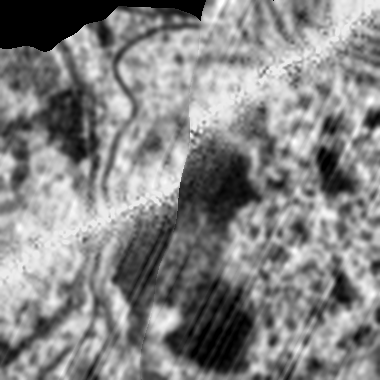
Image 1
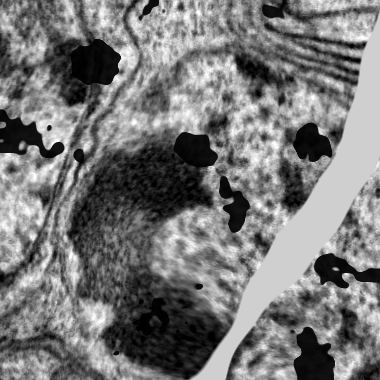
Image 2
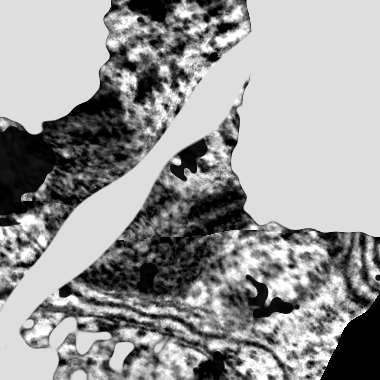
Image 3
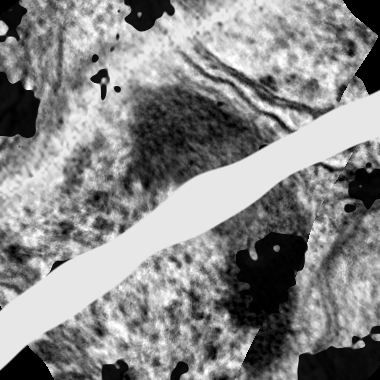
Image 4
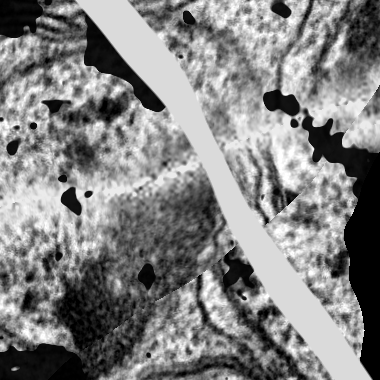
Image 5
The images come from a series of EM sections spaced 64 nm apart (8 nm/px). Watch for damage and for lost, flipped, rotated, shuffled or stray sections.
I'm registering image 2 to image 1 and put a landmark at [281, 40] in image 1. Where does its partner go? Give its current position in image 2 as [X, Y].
[260, 27]

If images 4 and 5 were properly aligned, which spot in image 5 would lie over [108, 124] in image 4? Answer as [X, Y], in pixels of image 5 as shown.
[154, 118]

